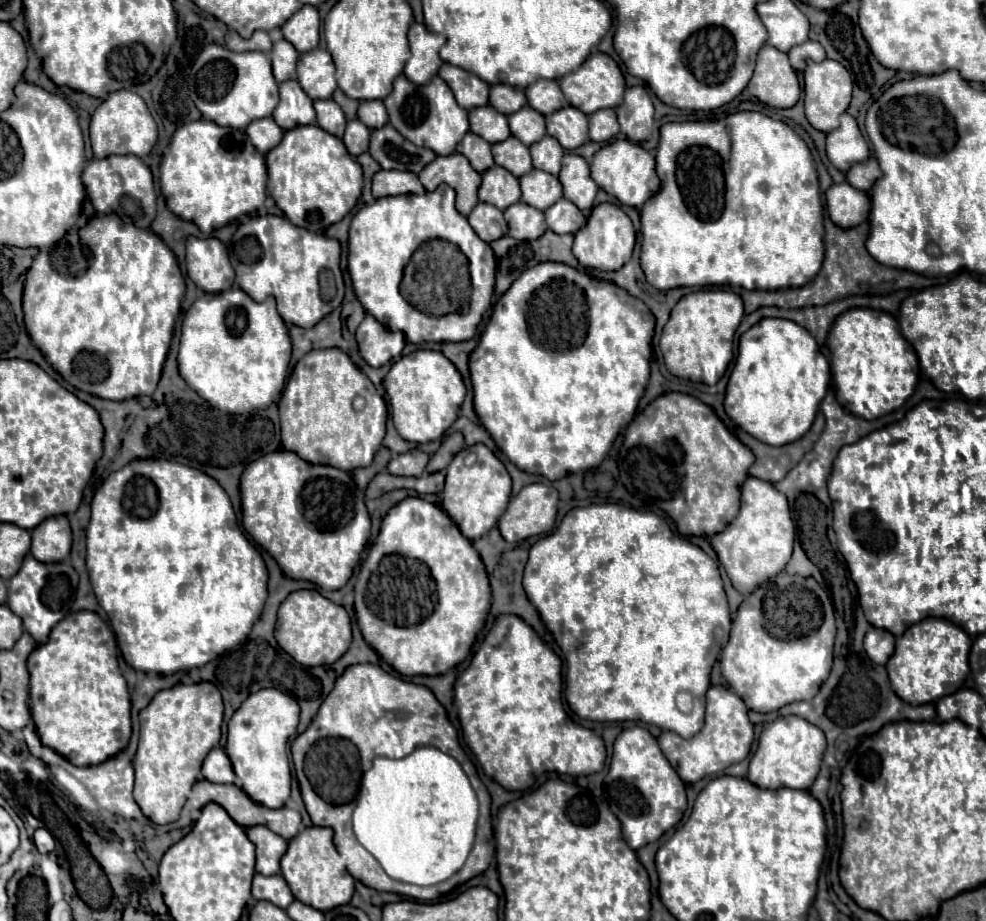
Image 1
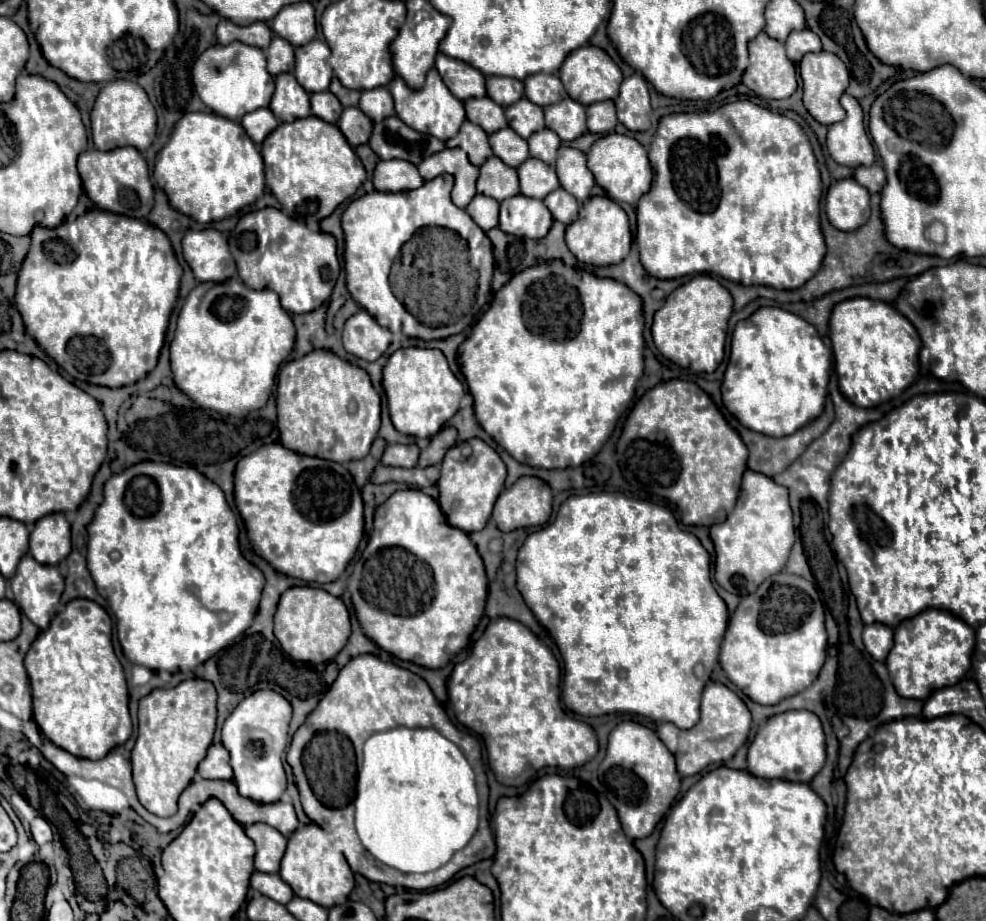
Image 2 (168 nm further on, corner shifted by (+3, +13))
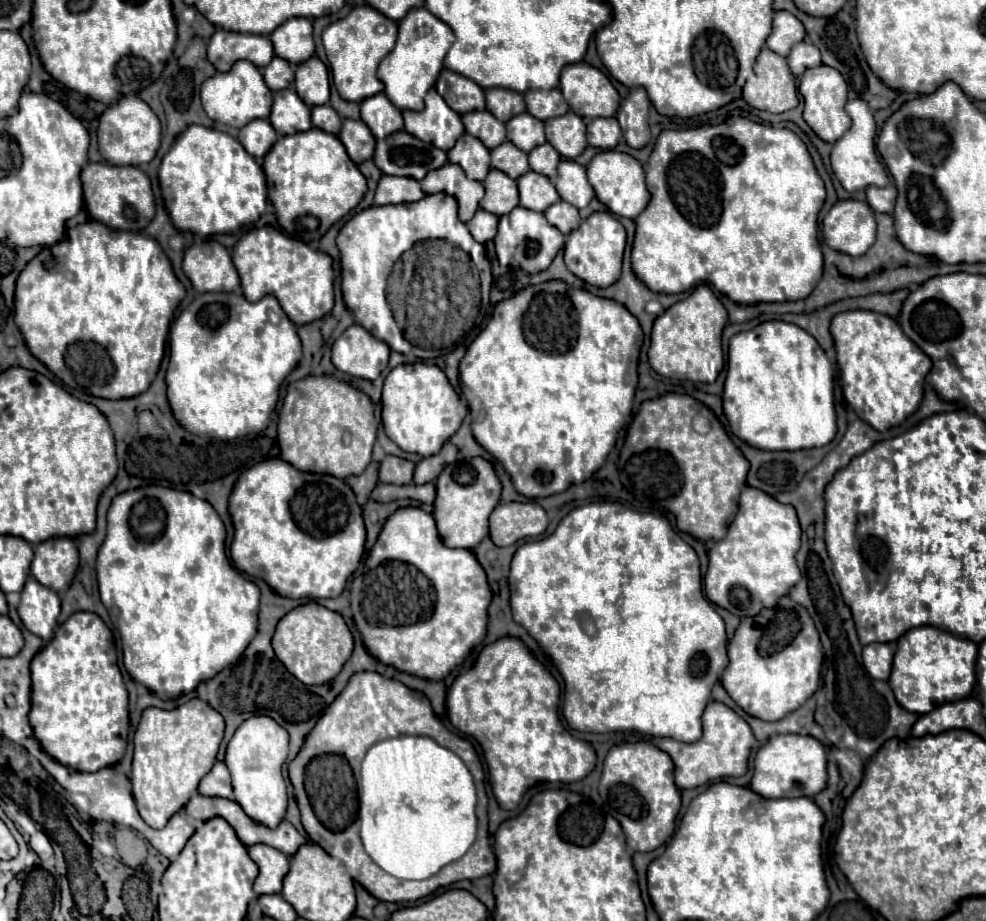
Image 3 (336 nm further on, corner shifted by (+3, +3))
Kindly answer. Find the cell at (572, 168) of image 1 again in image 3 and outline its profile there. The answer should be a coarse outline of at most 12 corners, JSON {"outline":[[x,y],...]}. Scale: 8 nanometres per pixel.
{"outline":[[560,160],[554,182],[562,200],[586,208],[594,188],[586,168]]}

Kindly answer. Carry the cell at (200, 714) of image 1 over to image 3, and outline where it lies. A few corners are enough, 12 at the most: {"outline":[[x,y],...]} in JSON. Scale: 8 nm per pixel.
{"outline":[[204,700],[146,708],[134,734],[140,816],[164,828],[216,762]]}

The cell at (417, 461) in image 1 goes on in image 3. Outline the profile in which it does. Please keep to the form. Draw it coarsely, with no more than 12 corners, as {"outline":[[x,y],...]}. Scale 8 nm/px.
{"outline":[[398,456],[380,462],[380,482],[410,484],[414,464]]}

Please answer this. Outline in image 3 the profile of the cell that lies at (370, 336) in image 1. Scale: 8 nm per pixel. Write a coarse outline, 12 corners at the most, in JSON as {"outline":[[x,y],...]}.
{"outline":[[360,324],[332,346],[338,370],[374,380],[390,348]]}

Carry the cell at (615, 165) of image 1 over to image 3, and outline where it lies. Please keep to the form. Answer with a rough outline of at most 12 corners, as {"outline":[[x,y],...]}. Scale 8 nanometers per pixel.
{"outline":[[602,150],[588,182],[612,214],[636,218],[650,202],[642,164]]}

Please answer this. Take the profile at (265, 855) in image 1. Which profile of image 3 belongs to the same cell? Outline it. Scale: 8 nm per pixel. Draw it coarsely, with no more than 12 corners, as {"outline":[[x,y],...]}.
{"outline":[[268,844],[248,846],[260,868],[256,894],[280,892],[288,856]]}

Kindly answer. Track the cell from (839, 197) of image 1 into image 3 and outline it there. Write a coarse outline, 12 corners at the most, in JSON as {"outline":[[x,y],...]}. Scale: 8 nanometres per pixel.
{"outline":[[838,200],[822,232],[830,248],[860,256],[876,238],[874,212]]}

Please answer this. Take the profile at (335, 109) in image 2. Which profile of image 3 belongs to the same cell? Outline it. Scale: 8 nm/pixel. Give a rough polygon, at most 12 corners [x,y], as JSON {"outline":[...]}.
{"outline":[[330,104],[312,108],[312,126],[336,136],[342,120]]}

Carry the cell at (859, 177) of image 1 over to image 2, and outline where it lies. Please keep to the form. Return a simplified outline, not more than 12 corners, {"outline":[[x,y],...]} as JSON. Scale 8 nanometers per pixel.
{"outline":[[878,164],[856,168],[854,178],[870,192],[880,192],[886,174]]}

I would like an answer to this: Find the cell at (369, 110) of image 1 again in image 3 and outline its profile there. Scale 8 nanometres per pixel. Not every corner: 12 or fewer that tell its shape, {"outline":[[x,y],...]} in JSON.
{"outline":[[384,92],[366,98],[362,120],[376,138],[402,128]]}

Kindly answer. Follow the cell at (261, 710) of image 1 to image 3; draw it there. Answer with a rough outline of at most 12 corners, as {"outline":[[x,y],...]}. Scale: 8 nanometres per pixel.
{"outline":[[244,720],[226,748],[234,800],[276,828],[288,796],[288,732]]}

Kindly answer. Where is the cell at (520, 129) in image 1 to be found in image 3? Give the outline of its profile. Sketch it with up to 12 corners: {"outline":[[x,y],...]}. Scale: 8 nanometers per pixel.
{"outline":[[522,112],[506,122],[508,140],[530,152],[544,144],[544,122]]}

